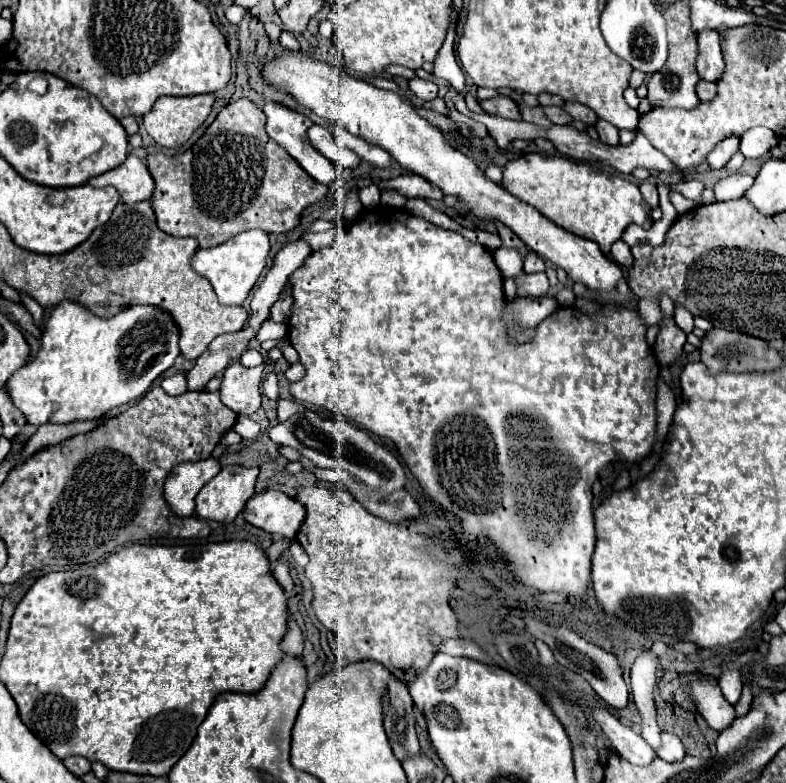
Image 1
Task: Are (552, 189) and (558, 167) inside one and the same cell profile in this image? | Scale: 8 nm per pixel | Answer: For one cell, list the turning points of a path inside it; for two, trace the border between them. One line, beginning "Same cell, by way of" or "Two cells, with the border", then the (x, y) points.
Same cell, by way of (556, 178)

